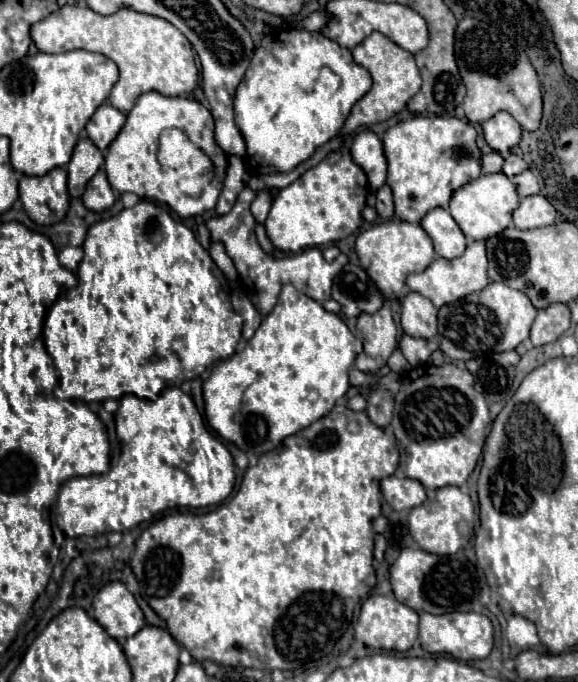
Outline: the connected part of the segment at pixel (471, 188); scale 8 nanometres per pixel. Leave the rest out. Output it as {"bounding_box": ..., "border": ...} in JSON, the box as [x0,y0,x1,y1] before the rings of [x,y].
{"bounding_box":[451,174,519,240],"border":[[[481,174],[477,180],[471,180],[469,184],[461,186],[451,196],[451,214],[463,234],[471,240],[485,240],[491,236],[497,236],[507,226],[511,226],[511,214],[519,204],[517,190],[513,182],[503,174]]]}

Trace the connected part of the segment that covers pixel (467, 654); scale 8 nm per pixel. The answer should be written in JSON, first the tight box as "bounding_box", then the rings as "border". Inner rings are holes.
{"bounding_box":[419,612,493,660],"border":[[[447,612],[435,615],[419,614],[419,642],[423,650],[431,654],[451,654],[457,660],[481,660],[487,658],[493,648],[493,624],[487,616],[477,612]]]}

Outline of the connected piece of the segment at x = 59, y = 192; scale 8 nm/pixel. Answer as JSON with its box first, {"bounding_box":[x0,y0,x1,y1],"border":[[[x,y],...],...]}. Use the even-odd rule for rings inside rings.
{"bounding_box":[19,168,69,224],"border":[[[53,168],[45,176],[21,176],[19,198],[29,218],[37,224],[61,222],[69,208],[67,172]]]}

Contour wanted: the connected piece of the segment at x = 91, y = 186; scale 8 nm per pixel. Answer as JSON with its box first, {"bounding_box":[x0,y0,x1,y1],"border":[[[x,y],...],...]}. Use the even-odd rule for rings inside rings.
{"bounding_box":[83,170,115,212],"border":[[[103,170],[97,172],[97,176],[93,176],[93,180],[89,180],[87,190],[83,194],[83,204],[93,210],[93,212],[103,212],[107,208],[111,208],[115,202],[115,194],[109,186],[109,180],[105,176]]]}

